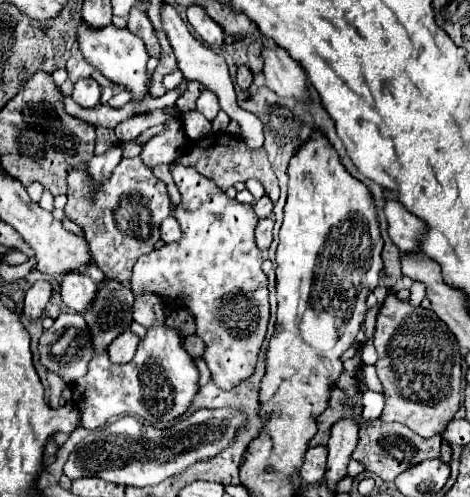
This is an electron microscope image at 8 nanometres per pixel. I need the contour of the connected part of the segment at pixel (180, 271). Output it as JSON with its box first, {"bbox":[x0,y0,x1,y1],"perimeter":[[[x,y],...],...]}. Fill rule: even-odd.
{"bbox":[130,166,270,390],"perimeter":[[[174,166],[170,170],[182,194],[182,204],[174,212],[182,226],[182,240],[140,256],[130,278],[130,288],[134,288],[136,296],[152,292],[164,302],[178,300],[194,316],[196,334],[204,342],[202,358],[210,368],[212,382],[220,390],[230,390],[254,374],[266,338],[270,292],[262,262],[268,260],[268,250],[256,246],[254,228],[258,216],[252,204],[228,198],[196,168]]]}

